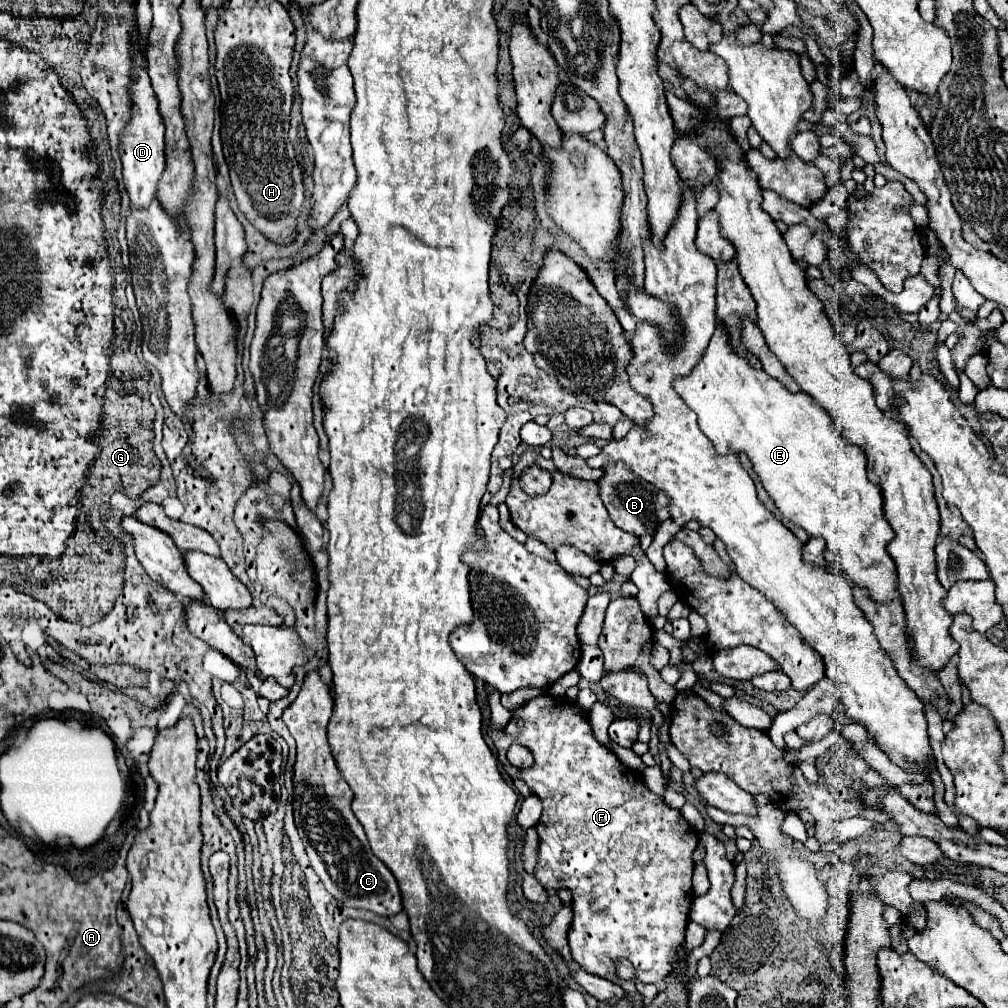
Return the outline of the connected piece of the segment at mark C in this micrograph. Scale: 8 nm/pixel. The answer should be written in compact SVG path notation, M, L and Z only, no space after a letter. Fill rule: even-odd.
M318 672L306 676L300 694L284 710L284 724L298 744L294 766L294 820L310 856L312 868L326 890L344 906L372 910L378 916L396 914L396 878L372 854L362 824L350 810L348 784L334 768L326 728L332 716L334 700Z

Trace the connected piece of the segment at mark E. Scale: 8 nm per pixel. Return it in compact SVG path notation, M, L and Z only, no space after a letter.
M720 320L716 322L716 332L700 362L690 374L678 376L672 384L688 408L696 412L700 430L714 442L718 454L734 452L750 458L754 474L786 520L804 528L810 536L822 536L826 548L838 554L844 574L856 586L866 588L874 600L886 602L898 598L896 564L886 550L894 532L882 512L882 492L866 476L866 454L856 444L846 442L842 434L832 428L830 414L818 406L812 396L804 392L792 394L764 370L752 368L746 358L732 350Z

